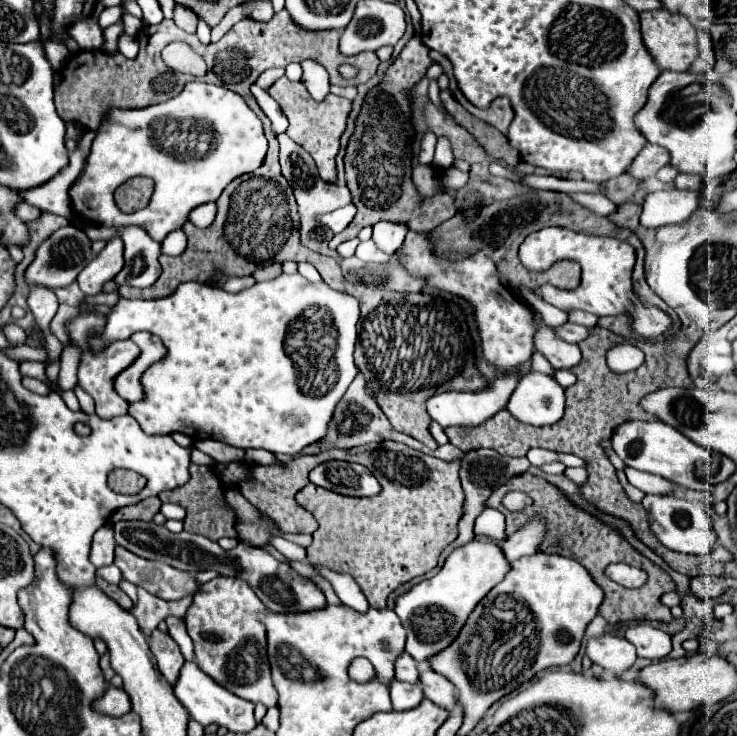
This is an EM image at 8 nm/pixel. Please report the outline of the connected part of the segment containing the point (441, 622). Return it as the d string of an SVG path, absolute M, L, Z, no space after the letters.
M475 536L465 546L453 550L443 568L429 580L419 582L413 590L399 596L395 612L407 630L407 652L417 662L427 662L431 654L445 650L465 626L469 614L487 596L487 592L503 580L509 570L509 560L503 554L501 540Z

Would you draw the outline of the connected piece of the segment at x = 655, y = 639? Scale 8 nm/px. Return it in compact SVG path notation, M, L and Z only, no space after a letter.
M640 621L639 624L625 632L625 638L635 644L637 656L659 660L671 652L671 636L663 630L651 625L650 621Z

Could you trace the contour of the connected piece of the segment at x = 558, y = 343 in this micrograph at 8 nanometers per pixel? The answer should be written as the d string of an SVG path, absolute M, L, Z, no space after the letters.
M511 288L515 298L519 298L519 302L523 302L523 306L527 306L533 314L535 314L535 350L539 354L543 354L551 366L555 370L569 370L573 366L577 366L581 362L581 352L577 348L577 344L567 344L563 342L553 330L551 326L547 326L541 318L541 314L523 298L523 294L519 292L519 288Z

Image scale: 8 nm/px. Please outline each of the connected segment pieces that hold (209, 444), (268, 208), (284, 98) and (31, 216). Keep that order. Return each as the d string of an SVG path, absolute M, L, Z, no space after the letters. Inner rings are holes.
M197 440L195 448L199 448L201 452L205 452L207 456L211 456L217 462L235 462L235 460L245 458L245 450L227 446L227 444L217 442L217 440Z
M267 118L261 122L265 128L265 136L269 140L265 162L255 172L235 178L223 190L223 194L217 200L217 218L209 228L197 230L191 222L183 226L183 232L187 234L187 248L179 256L161 256L163 274L153 286L149 288L121 286L119 294L123 298L145 298L145 300L165 298L183 282L189 280L209 282L217 268L231 276L249 276L257 268L263 268L271 262L285 262L285 260L311 262L309 250L299 242L297 204L291 186L285 182L279 170L275 134Z
M285 76L281 80L277 80L267 92L281 106L283 114L289 120L289 128L287 128L289 138L295 140L297 144L301 144L313 156L313 160L315 160L315 164L319 168L321 180L333 182L335 180L335 156L339 152L339 138L341 138L343 130L345 130L347 114L349 114L347 98L341 98L341 96L335 96L335 94L327 94L325 100L317 102L317 100L311 98L311 94L307 92L307 88L301 82L291 82ZM303 98L305 98L307 114L305 114L303 102L299 102Z
M21 202L15 212L17 212L17 216L19 216L21 220L25 220L25 222L33 222L33 220L37 220L37 218L41 216L41 210L35 208L35 206L31 206L31 204L27 204L27 202Z

